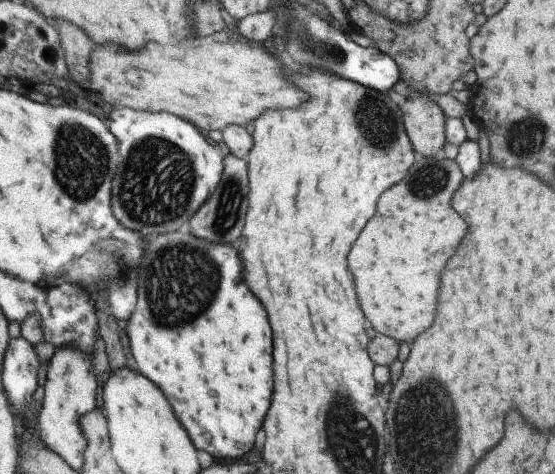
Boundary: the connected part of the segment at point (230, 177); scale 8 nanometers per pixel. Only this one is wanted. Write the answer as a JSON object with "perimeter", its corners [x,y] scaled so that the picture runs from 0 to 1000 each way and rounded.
{"perimeter":[[[411,323],[402,333],[402,367],[384,405],[362,428],[362,435],[341,456],[333,483],[360,504],[380,511],[420,511],[431,502],[438,456],[445,443],[445,363],[441,338]]]}

